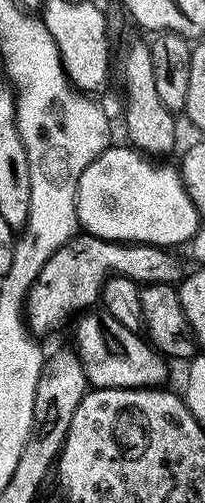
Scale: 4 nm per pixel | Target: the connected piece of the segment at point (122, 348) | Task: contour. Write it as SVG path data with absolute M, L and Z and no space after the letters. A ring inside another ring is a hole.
M89 311L80 314L75 325L75 351L86 373L87 382L98 389L158 388L167 377L168 362L134 330L108 313Z

